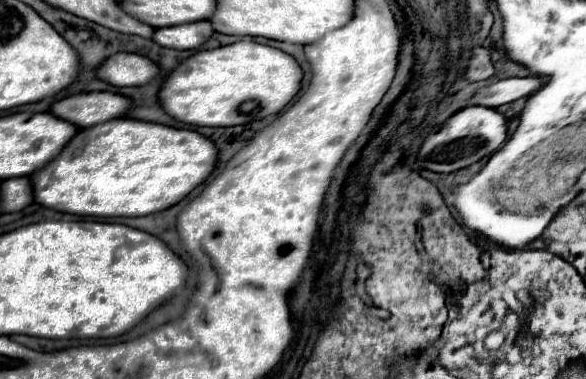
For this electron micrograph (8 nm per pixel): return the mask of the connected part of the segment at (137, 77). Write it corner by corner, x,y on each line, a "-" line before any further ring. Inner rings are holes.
116,53
98,69
98,77
114,87
140,87
154,81
158,75
160,65
136,53

